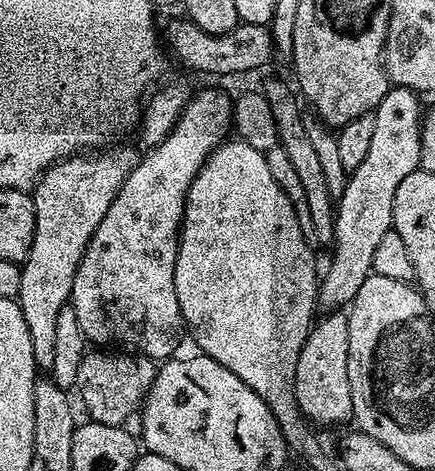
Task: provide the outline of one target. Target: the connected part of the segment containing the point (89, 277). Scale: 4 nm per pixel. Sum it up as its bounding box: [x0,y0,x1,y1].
[71,88,232,362]

